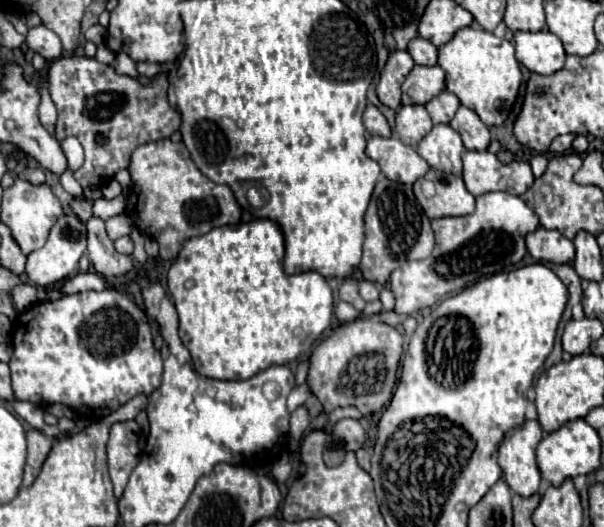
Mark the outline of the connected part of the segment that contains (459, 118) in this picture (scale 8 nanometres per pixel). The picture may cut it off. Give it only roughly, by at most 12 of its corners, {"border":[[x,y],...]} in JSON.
{"border":[[460,106],[450,126],[468,150],[486,150],[490,130]]}

